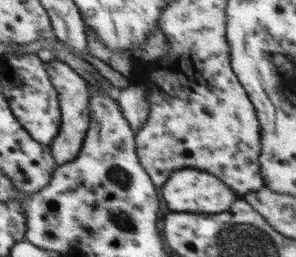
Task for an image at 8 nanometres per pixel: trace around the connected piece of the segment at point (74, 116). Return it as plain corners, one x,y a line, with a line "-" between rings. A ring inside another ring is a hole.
55,60
54,63
48,64
47,73
49,73
49,79
51,79
57,91
62,118
61,126
57,135
53,138
50,149
56,164
61,165
75,159
79,155
79,151
81,151
83,141
91,124
91,115
89,115
89,112
91,112
91,109
89,109
91,91
89,91
87,82
83,80
82,75
73,70
67,63

